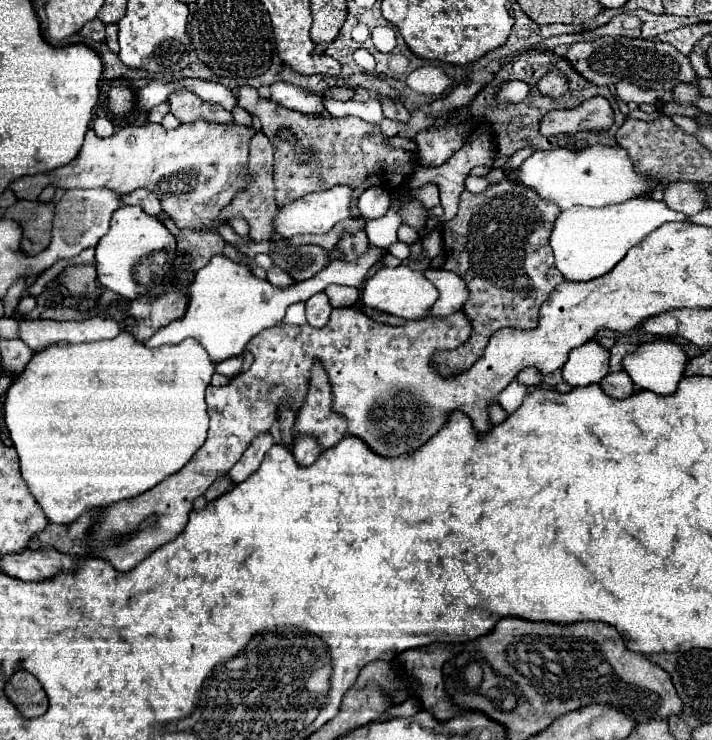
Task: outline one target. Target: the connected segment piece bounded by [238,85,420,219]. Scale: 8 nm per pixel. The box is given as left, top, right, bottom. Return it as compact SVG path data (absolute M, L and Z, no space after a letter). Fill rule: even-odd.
M240 87L238 105L248 113L254 113L262 121L262 133L274 147L274 185L276 203L292 203L312 191L326 191L334 185L348 185L352 189L350 217L360 217L358 199L370 187L382 187L388 193L396 193L420 167L418 153L398 149L386 143L378 123L362 121L360 117L312 117L300 111L292 111L270 99L260 99L254 87ZM282 129L288 129L296 141L284 141L278 137ZM302 153L310 153L310 159L302 159Z

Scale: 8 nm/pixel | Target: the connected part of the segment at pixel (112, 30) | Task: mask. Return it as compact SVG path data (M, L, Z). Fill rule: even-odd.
M106 25L106 45L110 47L112 53L118 53L118 27L116 25Z

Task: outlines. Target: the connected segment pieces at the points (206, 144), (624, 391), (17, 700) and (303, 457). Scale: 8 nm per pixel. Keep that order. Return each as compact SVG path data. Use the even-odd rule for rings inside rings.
M198 119L178 129L164 129L156 123L128 125L108 139L96 137L90 129L82 151L72 163L50 173L16 179L10 189L18 199L36 201L44 187L110 187L116 193L132 193L134 189L150 189L158 195L164 213L178 229L204 229L218 233L228 245L242 245L248 239L238 237L230 225L220 219L220 211L248 187L248 153L254 127L238 123L208 123ZM234 179L234 195L232 195Z
M626 373L606 375L606 377L600 381L600 387L606 391L606 395L610 395L610 397L614 397L614 399L626 399L626 397L630 397L630 395L636 391L632 379L630 379Z
M18 671L6 683L6 695L24 717L40 717L48 709L46 691L28 671Z
M298 435L298 437L294 439L290 451L292 451L292 455L294 455L294 459L296 459L298 465L308 467L308 465L312 465L312 463L318 459L318 455L320 455L324 449L322 449L320 443L316 441L316 437L312 437L312 435Z

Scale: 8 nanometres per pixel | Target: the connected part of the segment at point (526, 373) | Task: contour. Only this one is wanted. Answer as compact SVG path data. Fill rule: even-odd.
M524 369L524 371L520 371L520 375L516 377L522 385L526 385L526 387L540 387L542 385L542 373L540 371L536 371L536 369Z

